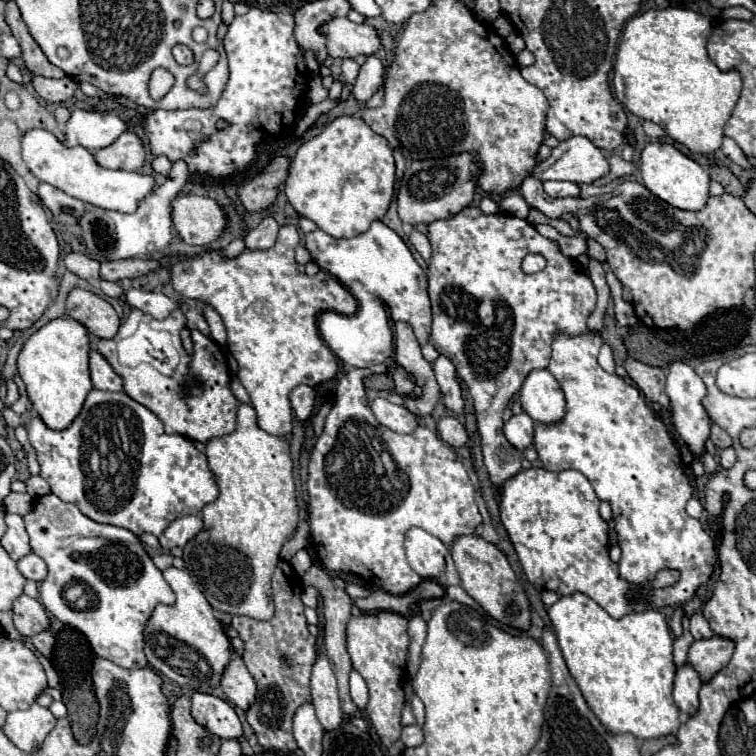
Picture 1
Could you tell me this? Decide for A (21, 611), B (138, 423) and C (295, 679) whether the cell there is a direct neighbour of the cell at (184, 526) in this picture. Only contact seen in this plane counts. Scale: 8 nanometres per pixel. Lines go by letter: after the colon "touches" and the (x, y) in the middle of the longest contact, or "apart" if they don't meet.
A: apart
B: touches (175, 520)
C: apart

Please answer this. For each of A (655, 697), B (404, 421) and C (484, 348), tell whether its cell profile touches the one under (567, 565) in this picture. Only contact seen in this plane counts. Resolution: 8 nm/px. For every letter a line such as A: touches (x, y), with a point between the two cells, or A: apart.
A: touches (603, 608)
B: apart
C: touches (508, 478)

